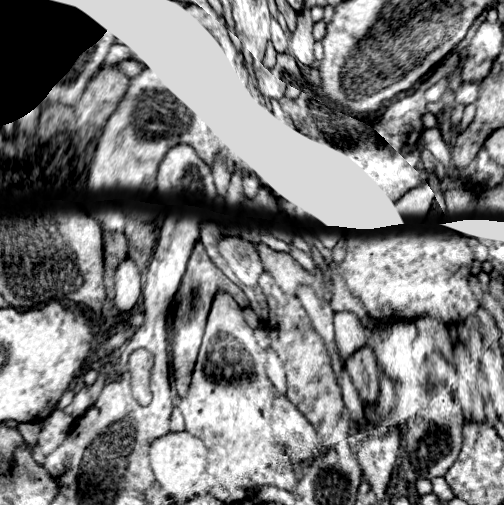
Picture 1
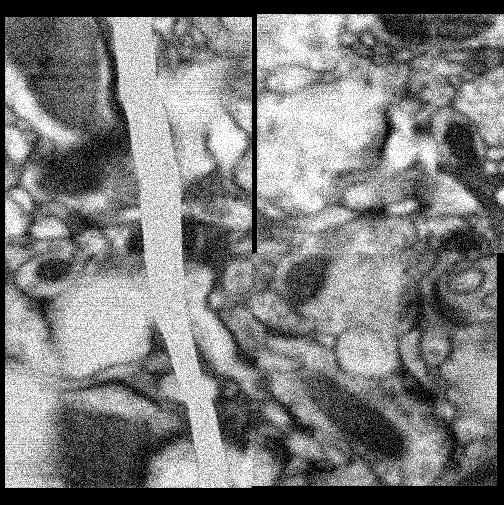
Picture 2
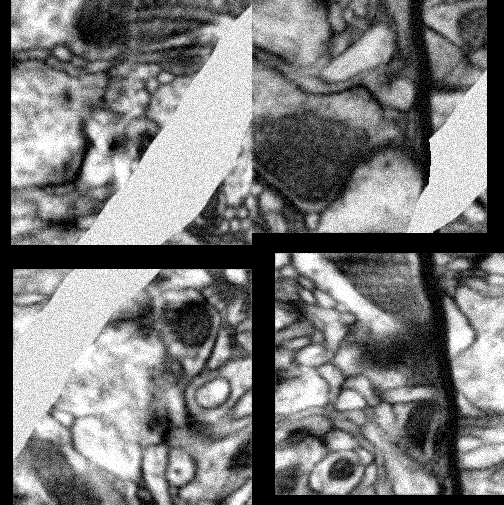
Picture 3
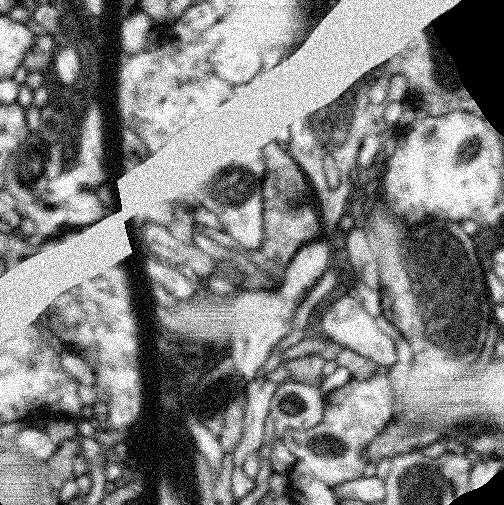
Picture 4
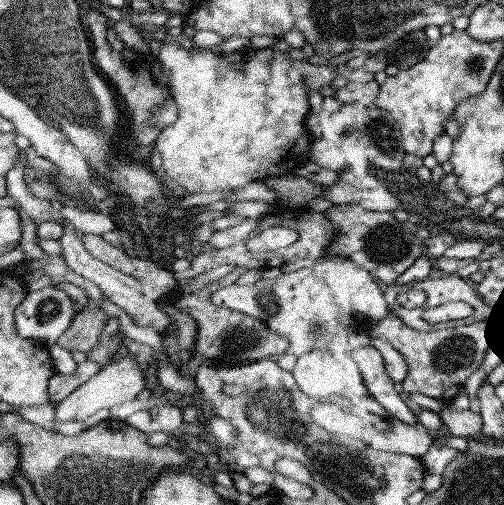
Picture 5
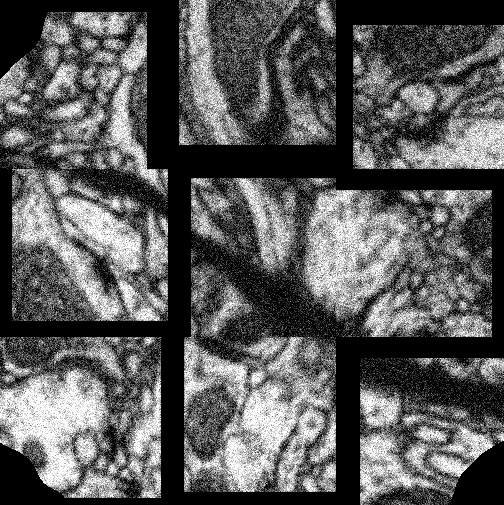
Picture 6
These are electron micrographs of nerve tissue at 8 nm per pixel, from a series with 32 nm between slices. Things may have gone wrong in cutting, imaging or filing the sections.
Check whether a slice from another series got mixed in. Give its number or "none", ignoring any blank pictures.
none

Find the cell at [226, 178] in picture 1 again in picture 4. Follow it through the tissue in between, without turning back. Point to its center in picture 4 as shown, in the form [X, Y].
[283, 460]

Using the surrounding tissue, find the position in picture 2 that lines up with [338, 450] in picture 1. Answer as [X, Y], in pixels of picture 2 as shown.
[433, 232]

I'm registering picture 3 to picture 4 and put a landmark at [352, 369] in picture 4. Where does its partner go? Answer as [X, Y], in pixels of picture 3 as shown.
[339, 36]

